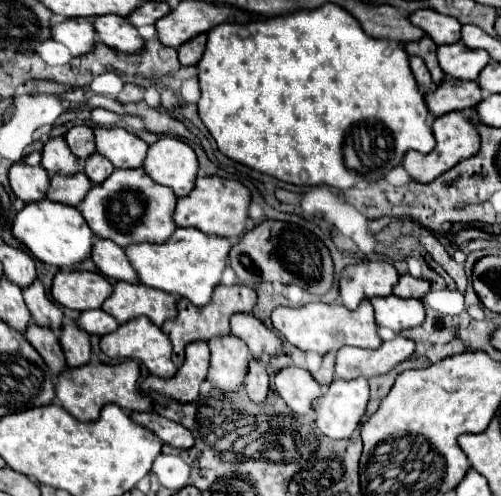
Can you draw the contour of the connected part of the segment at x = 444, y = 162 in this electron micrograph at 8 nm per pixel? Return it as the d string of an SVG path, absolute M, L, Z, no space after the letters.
M452 111L452 113L446 113L446 115L438 117L434 121L432 129L434 129L434 137L436 137L436 149L432 153L428 153L428 155L422 155L422 153L416 153L416 151L408 151L404 161L402 161L402 167L418 183L434 181L440 173L450 171L454 165L458 165L458 161L464 161L466 157L472 157L480 149L480 137L478 137L476 127L460 111Z

